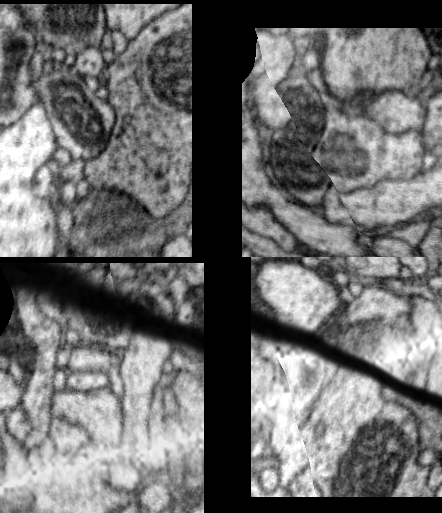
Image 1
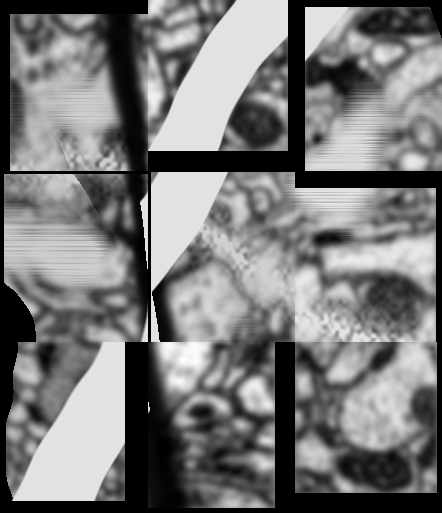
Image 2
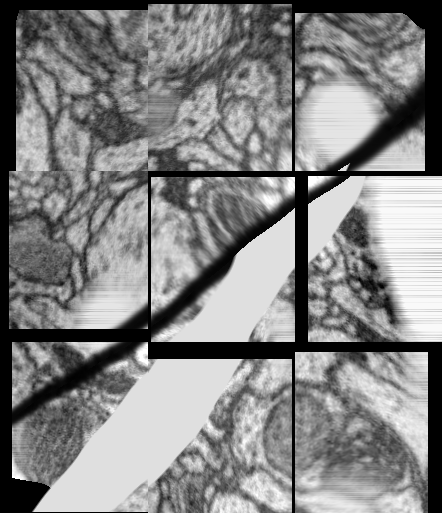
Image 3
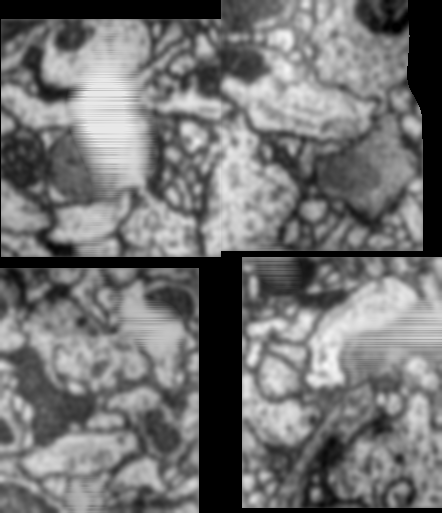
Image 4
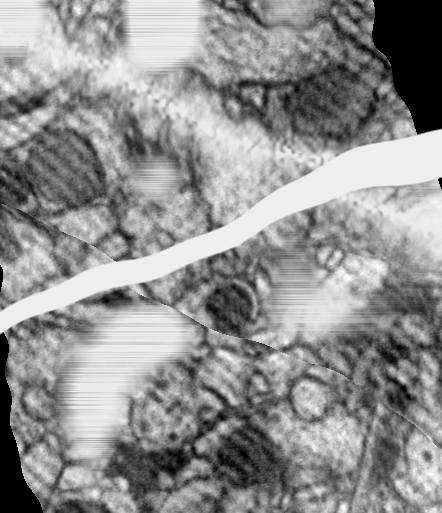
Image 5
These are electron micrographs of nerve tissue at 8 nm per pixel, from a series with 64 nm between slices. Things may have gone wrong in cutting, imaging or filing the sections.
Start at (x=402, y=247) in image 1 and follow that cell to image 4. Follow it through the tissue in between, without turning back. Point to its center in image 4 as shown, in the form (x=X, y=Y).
(x=105, y=250)

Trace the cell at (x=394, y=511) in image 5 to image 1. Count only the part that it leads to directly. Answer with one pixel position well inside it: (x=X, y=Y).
(x=269, y=479)

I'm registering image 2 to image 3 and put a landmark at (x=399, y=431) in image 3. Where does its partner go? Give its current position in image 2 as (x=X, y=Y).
(x=388, y=270)

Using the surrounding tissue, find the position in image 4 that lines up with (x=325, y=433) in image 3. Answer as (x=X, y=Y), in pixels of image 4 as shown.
(x=55, y=174)

